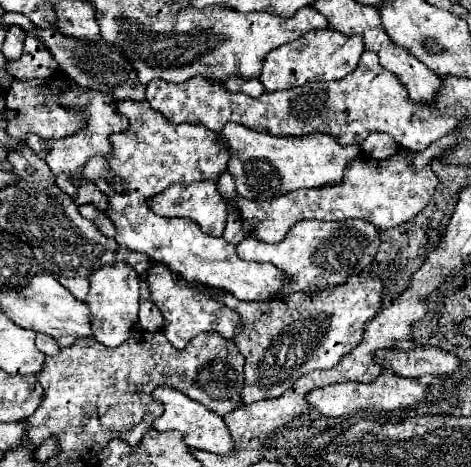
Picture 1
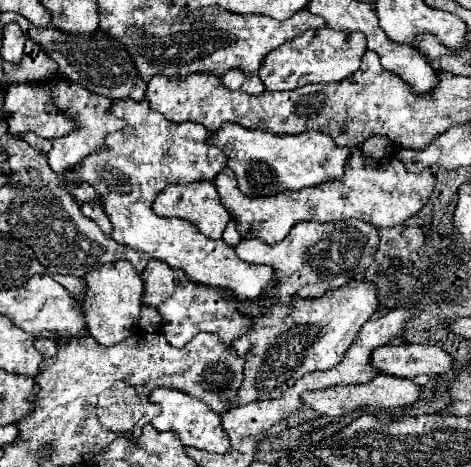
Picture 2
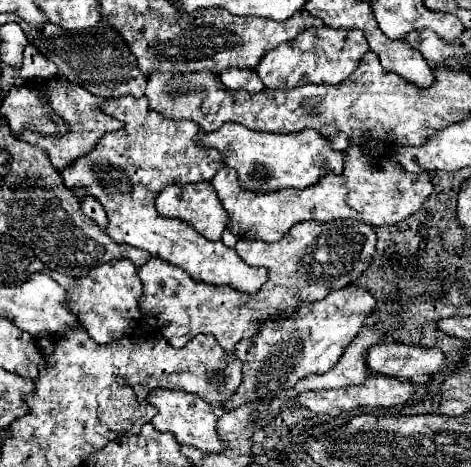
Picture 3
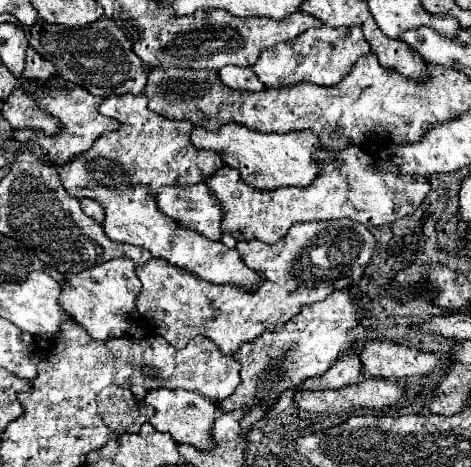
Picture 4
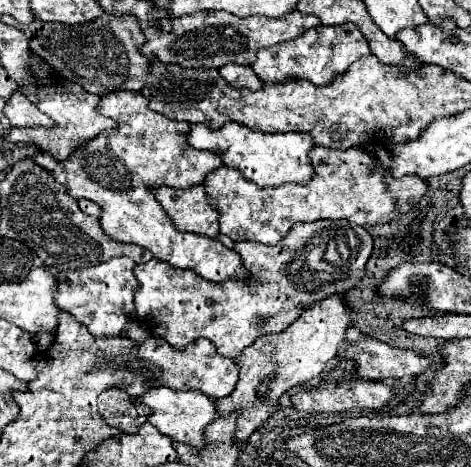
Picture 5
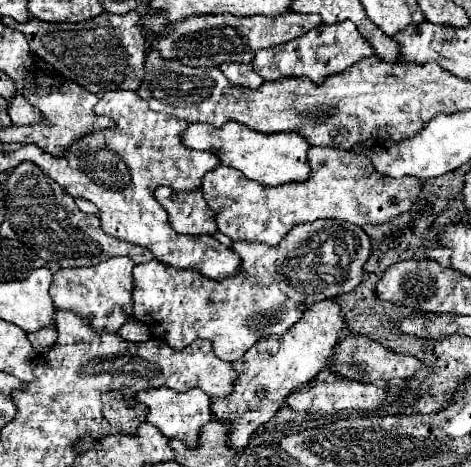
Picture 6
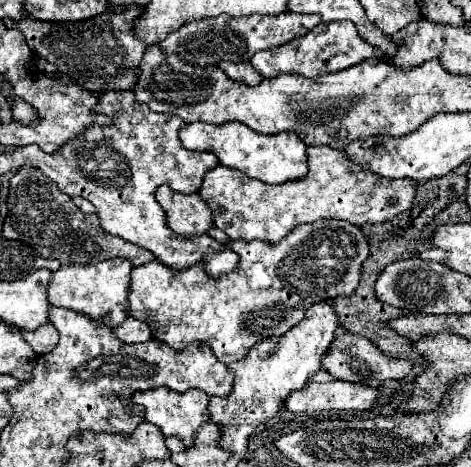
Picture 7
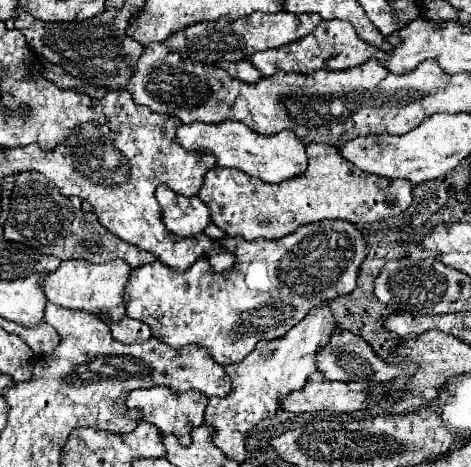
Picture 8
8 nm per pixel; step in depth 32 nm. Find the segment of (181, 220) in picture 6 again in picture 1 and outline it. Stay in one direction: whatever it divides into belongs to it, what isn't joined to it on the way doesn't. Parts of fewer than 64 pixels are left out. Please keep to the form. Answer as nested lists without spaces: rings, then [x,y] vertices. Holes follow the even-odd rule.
[[[192,182],[192,184],[172,184],[168,186],[164,192],[156,194],[150,200],[150,208],[154,214],[158,216],[166,216],[166,218],[188,218],[199,225],[206,234],[220,237],[223,234],[226,218],[228,218],[228,210],[226,210],[226,202],[224,198],[218,194],[216,182]]]

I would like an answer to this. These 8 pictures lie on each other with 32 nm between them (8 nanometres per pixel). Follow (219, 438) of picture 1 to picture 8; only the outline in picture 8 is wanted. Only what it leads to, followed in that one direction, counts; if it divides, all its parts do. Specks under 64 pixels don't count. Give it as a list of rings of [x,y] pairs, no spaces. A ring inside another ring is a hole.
[[[152,386],[152,388],[144,388],[144,390],[132,390],[126,396],[128,408],[138,408],[146,422],[154,424],[162,434],[174,434],[182,444],[190,444],[190,430],[204,424],[206,404],[208,404],[208,398],[196,390],[188,390],[188,392],[174,396],[168,386]]]

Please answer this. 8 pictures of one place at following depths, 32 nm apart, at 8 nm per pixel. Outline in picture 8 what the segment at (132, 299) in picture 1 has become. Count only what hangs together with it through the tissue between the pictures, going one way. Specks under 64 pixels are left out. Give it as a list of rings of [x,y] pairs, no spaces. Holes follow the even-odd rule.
[[[66,260],[54,272],[48,272],[46,278],[40,282],[46,298],[62,308],[70,310],[86,310],[90,314],[108,314],[112,320],[124,318],[124,300],[122,292],[128,282],[130,268],[124,260],[110,260],[104,264],[80,262],[80,260]]]

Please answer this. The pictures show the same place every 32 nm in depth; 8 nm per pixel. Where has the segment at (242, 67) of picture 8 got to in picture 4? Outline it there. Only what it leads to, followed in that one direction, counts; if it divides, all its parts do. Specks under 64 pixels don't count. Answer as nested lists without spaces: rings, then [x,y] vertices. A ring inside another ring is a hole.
[[[228,66],[228,68],[220,68],[220,78],[226,86],[234,88],[234,90],[250,90],[250,92],[258,92],[264,88],[264,84],[260,84],[258,76],[254,76],[252,68],[236,68],[236,66]]]

